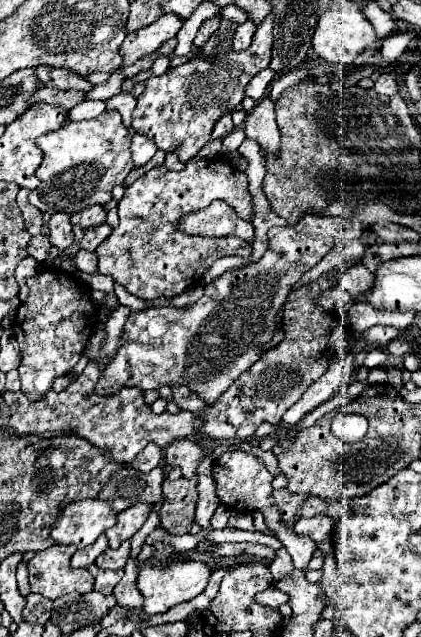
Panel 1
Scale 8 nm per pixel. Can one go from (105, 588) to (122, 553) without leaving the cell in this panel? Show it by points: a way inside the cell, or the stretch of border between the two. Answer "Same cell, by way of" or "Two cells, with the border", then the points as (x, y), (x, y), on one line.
Two cells, with the border (94, 564), (97, 565), (97, 567), (100, 567), (101, 569), (113, 571), (123, 570)

